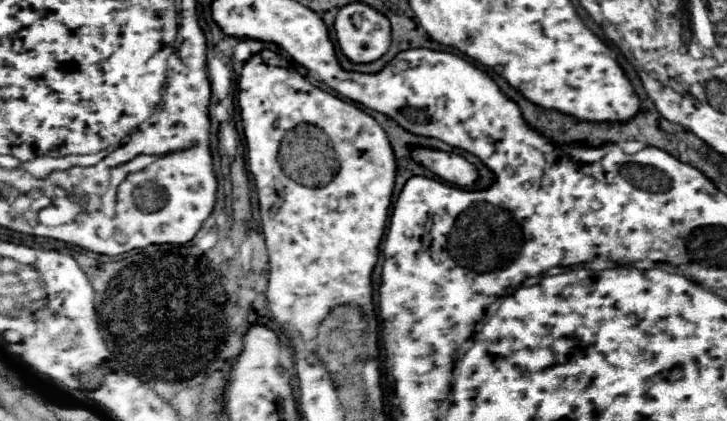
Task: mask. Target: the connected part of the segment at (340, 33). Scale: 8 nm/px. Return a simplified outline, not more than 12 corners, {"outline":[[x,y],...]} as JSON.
{"outline":[[363,3],[337,13],[335,33],[353,63],[387,53],[391,25]]}

